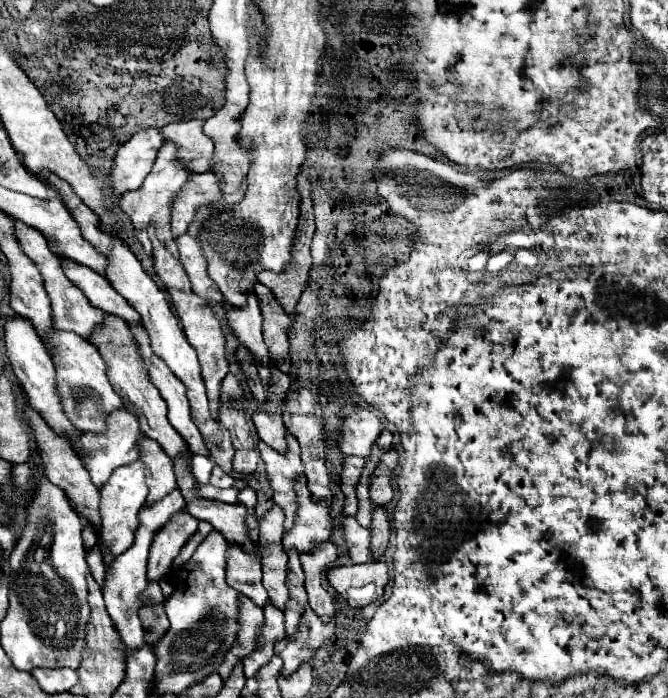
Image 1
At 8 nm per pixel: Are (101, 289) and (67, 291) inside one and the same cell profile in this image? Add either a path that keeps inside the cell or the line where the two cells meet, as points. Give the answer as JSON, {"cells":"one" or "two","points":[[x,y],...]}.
{"cells":"two","points":[[61,258],[61,264],[63,265],[66,277],[85,293],[88,301],[94,307],[103,309],[105,314]]}

